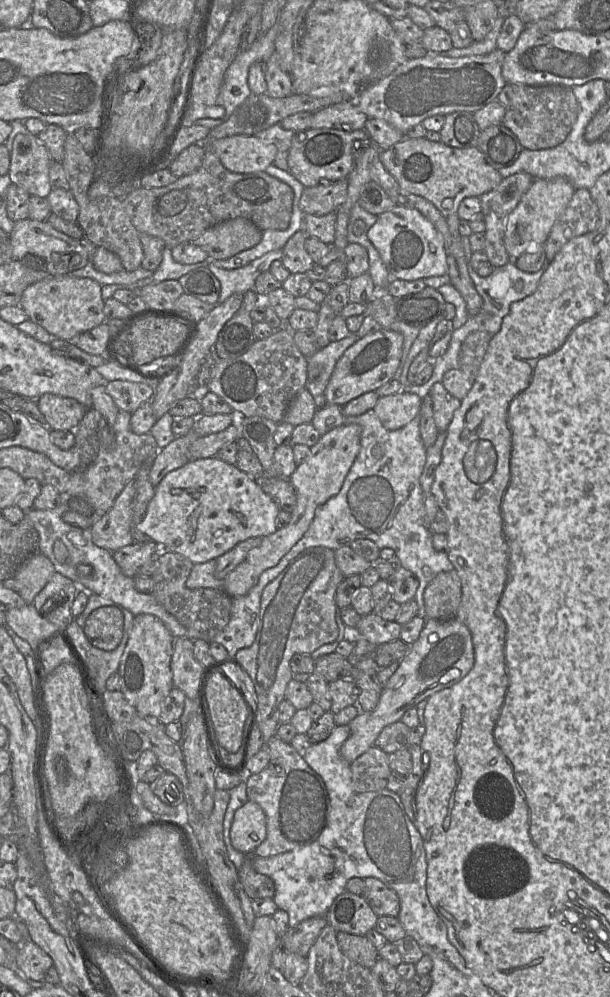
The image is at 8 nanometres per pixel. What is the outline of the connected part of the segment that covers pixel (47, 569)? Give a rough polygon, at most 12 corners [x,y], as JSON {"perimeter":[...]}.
{"perimeter":[[37,552],[16,572],[17,593],[27,604],[56,572]]}

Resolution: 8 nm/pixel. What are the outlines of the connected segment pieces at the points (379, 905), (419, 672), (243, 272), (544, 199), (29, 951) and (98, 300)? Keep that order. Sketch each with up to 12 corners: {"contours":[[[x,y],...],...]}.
{"contours":[[[364,878],[361,896],[378,917],[398,916],[398,895],[381,880]],[[457,618],[419,638],[340,748],[352,763],[388,725],[474,666]],[[282,249],[267,252],[243,267],[224,269],[208,257],[221,284],[219,303],[253,290],[257,277],[282,259]],[[533,181],[506,221],[511,260],[545,244],[575,190]],[[32,940],[18,946],[24,979],[43,981],[52,958]],[[52,275],[28,286],[29,319],[70,341],[105,323],[102,285]]]}

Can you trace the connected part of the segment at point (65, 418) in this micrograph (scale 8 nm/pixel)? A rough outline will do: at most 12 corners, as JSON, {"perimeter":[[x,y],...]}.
{"perimeter":[[50,393],[37,405],[50,430],[74,431],[87,410]]}

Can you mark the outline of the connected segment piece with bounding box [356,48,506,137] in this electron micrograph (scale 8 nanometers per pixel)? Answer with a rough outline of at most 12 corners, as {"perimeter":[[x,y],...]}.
{"perimeter":[[500,49],[408,59],[356,106],[402,132],[474,113],[506,81]]}

